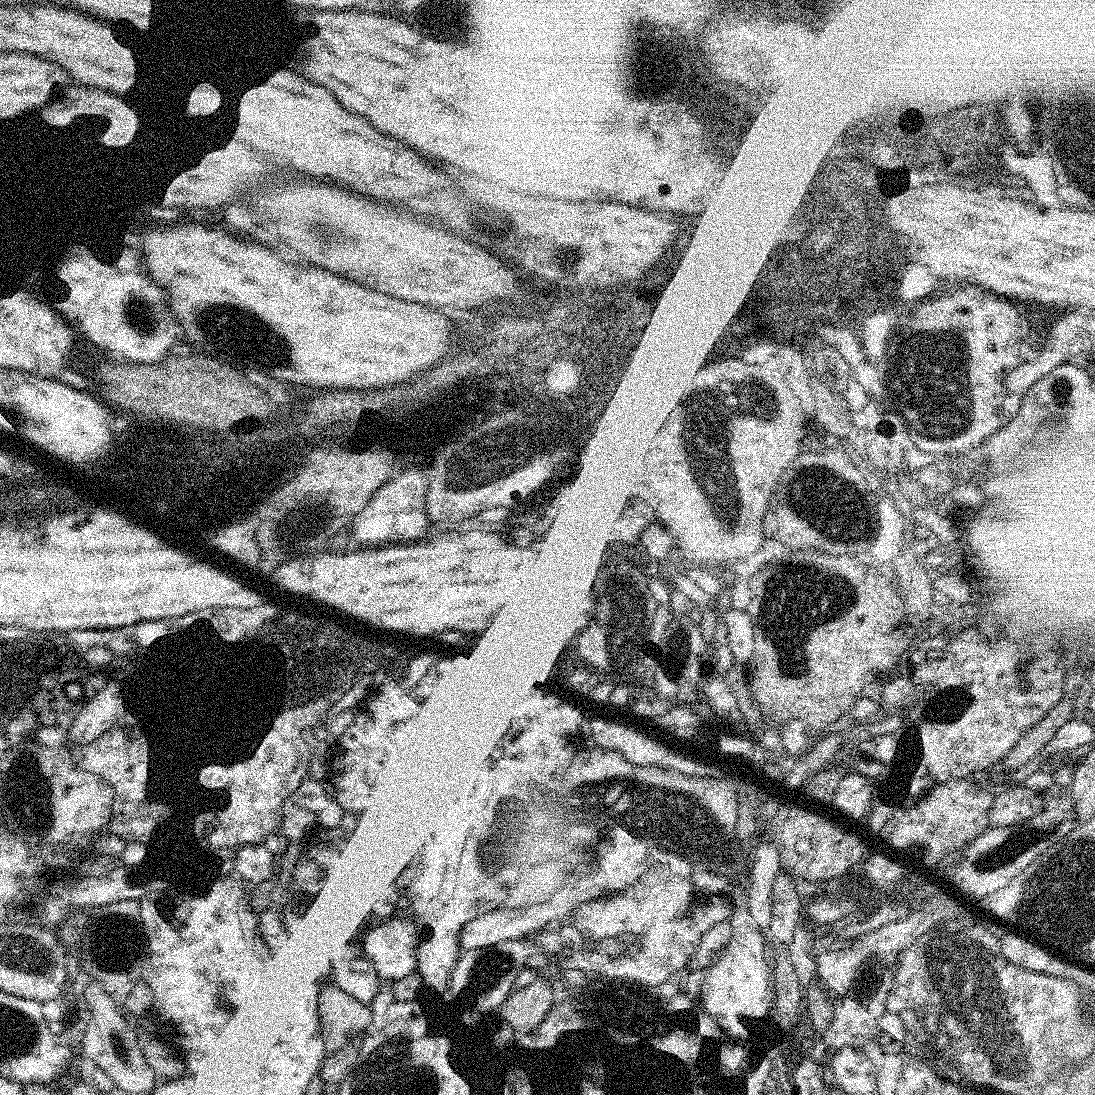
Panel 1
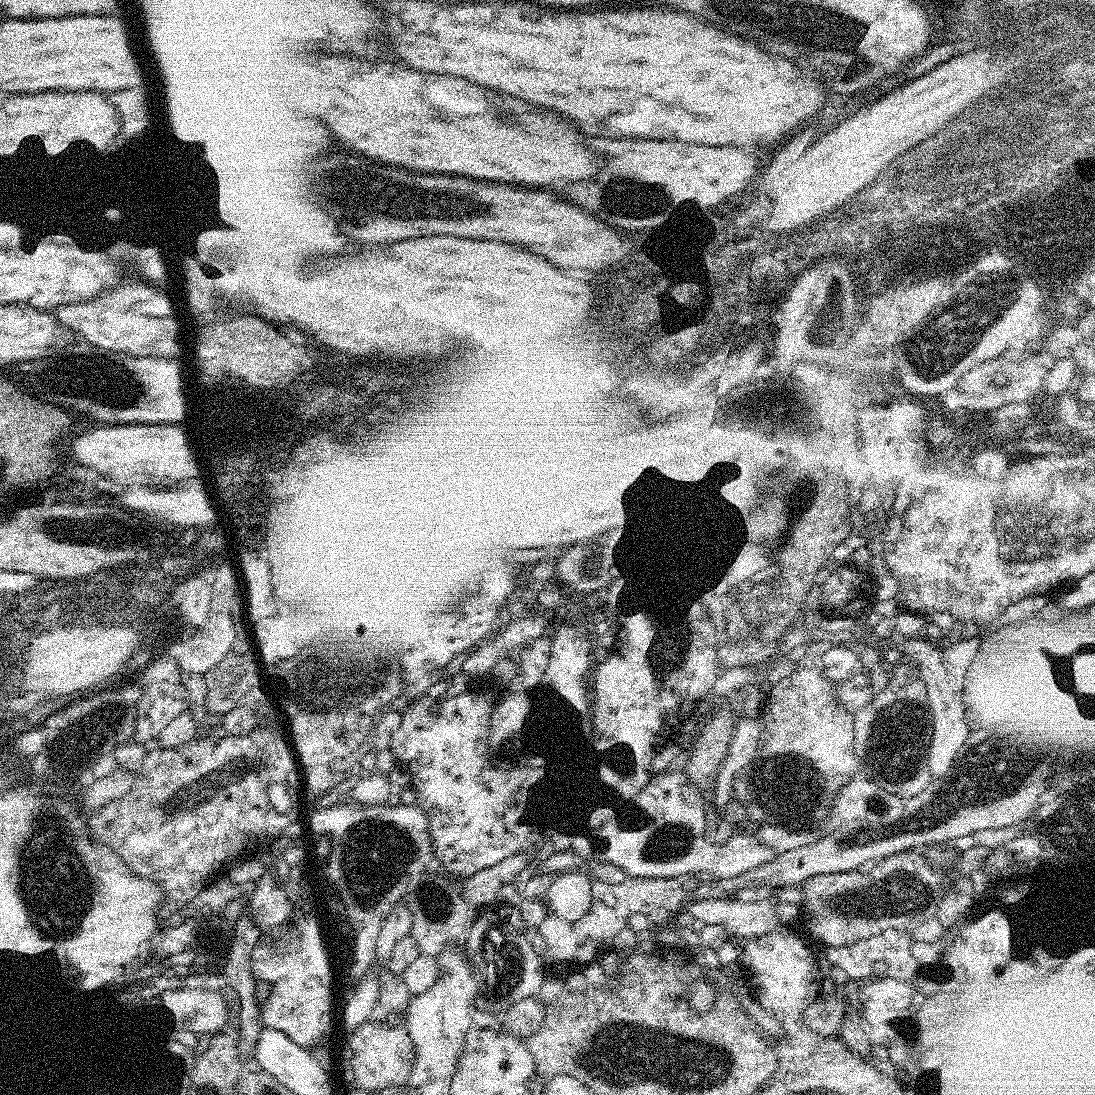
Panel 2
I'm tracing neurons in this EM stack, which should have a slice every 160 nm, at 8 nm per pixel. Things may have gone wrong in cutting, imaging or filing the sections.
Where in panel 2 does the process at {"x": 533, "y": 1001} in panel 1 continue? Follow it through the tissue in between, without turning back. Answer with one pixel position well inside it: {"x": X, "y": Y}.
{"x": 524, "y": 1017}

